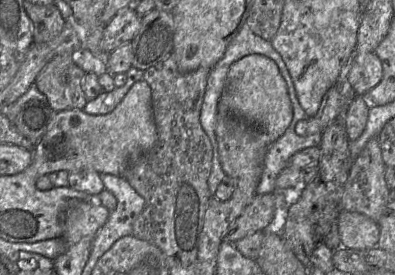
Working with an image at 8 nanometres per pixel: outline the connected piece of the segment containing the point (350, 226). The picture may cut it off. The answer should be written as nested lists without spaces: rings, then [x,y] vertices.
[[[342,210],[336,222],[341,246],[345,249],[367,250],[377,246],[379,227],[367,216]]]

